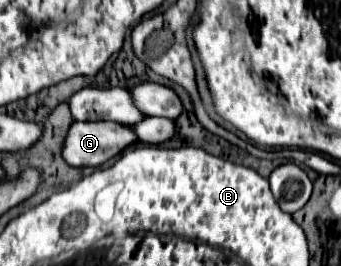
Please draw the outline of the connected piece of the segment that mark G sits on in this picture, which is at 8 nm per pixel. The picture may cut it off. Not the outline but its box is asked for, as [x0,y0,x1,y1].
[63,121,135,167]

